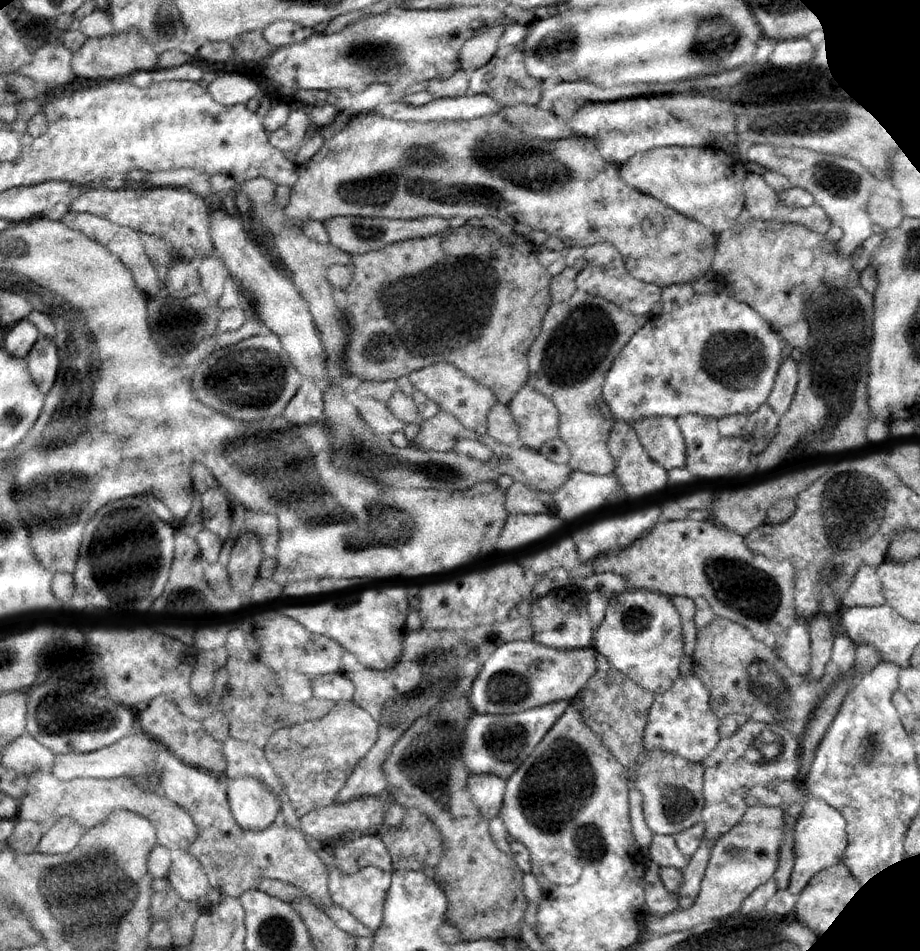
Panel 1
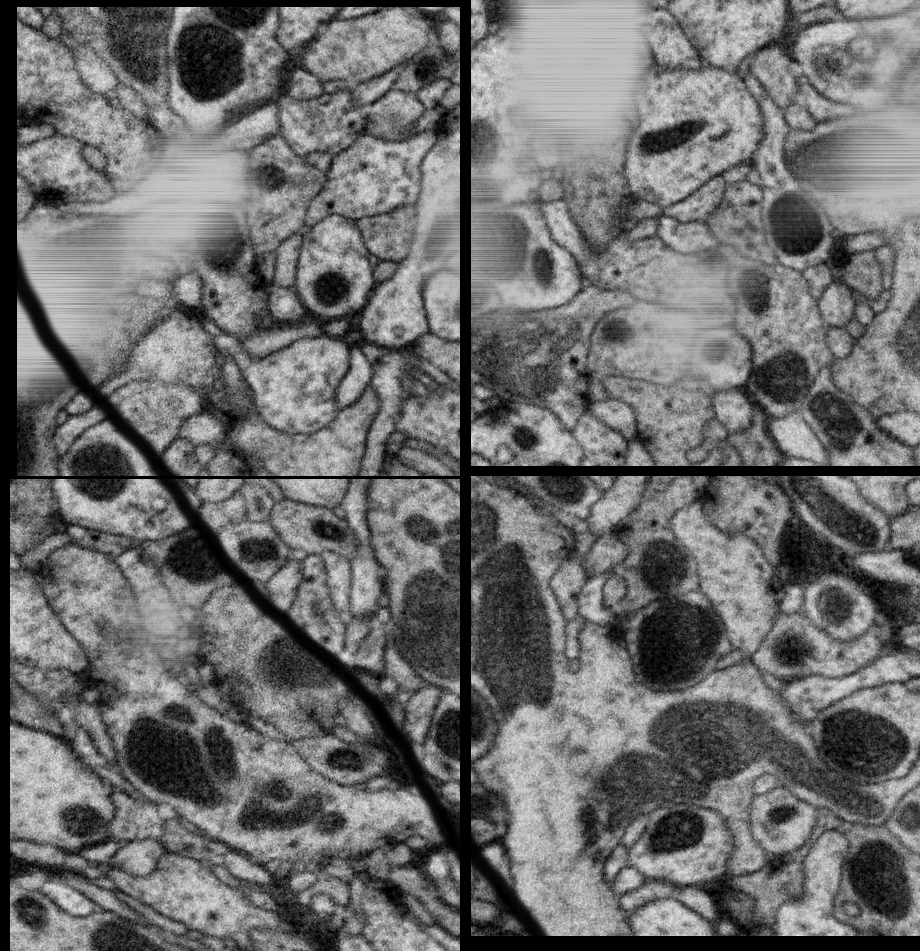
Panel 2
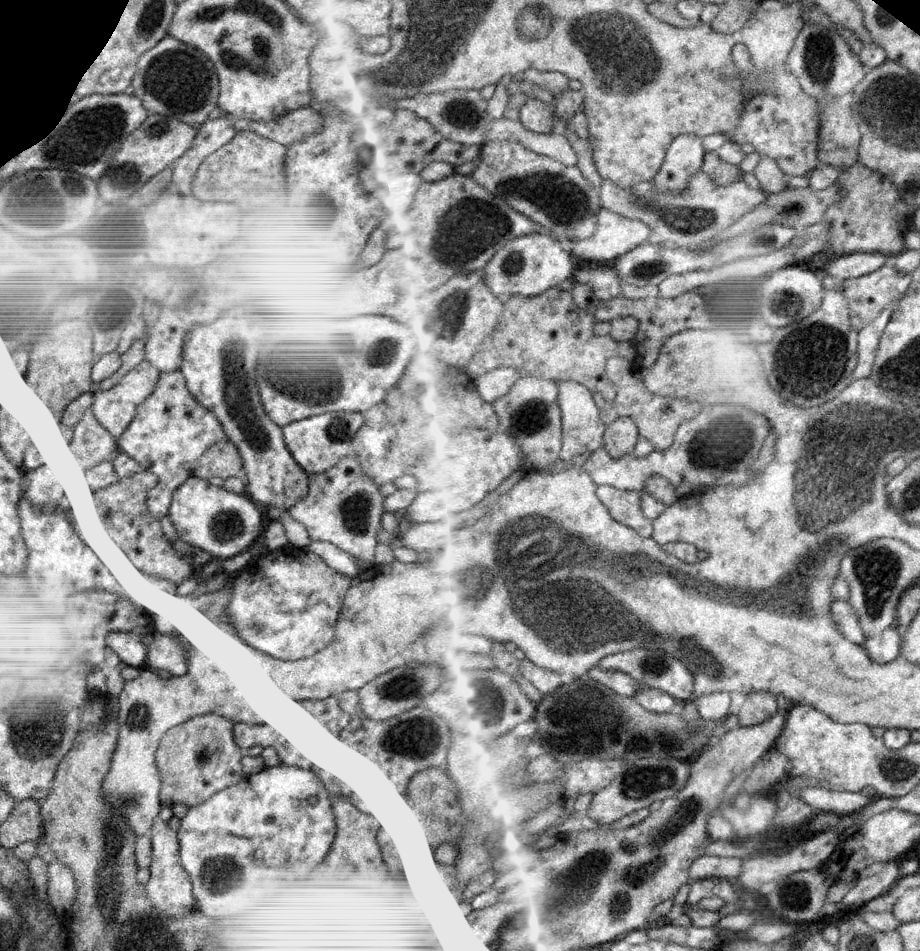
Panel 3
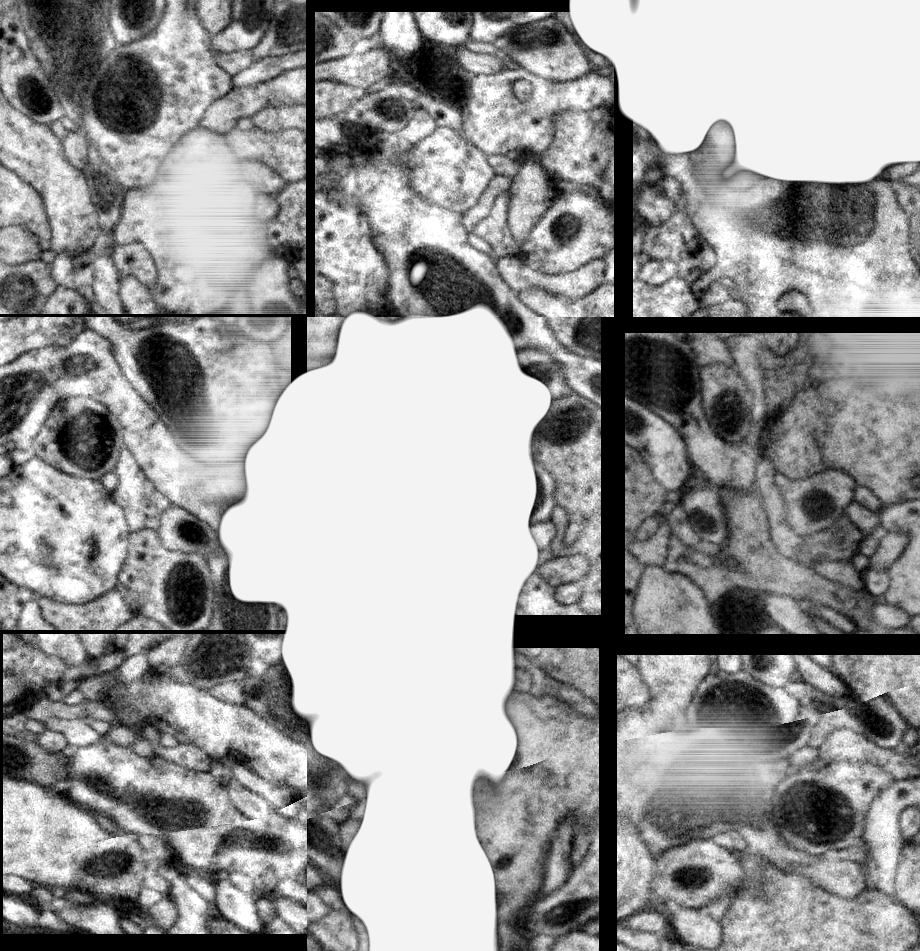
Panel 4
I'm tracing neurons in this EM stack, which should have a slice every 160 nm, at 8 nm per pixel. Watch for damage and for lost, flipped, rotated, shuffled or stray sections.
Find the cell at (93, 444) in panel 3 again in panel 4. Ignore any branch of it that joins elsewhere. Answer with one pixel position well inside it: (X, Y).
(261, 177)

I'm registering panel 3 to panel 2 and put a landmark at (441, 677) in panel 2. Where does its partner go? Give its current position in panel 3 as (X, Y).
(613, 640)

